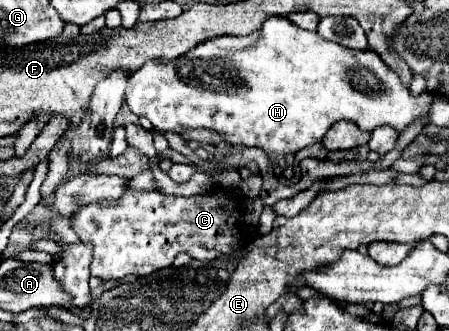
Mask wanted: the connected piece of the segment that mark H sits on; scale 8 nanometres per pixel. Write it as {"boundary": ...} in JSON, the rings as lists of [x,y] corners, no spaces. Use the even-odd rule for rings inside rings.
{"boundary":[[[268,18],[260,30],[256,30],[254,34],[248,36],[218,36],[212,38],[208,42],[202,42],[200,46],[192,48],[188,54],[182,54],[180,58],[176,58],[174,62],[160,62],[160,60],[148,60],[140,70],[136,70],[130,78],[128,78],[128,86],[126,86],[126,104],[128,108],[136,114],[136,116],[146,116],[152,126],[158,132],[178,132],[180,126],[190,126],[190,128],[208,128],[212,132],[218,132],[220,136],[224,136],[226,142],[230,142],[232,146],[256,146],[262,148],[270,158],[280,158],[280,156],[288,156],[288,154],[296,154],[298,150],[316,144],[324,138],[324,134],[328,132],[328,128],[340,120],[348,120],[352,124],[356,124],[360,130],[364,132],[372,132],[378,126],[390,126],[396,132],[402,132],[406,126],[410,126],[416,120],[424,120],[428,116],[428,108],[432,102],[432,94],[426,90],[420,96],[412,96],[408,86],[402,84],[402,80],[396,76],[396,72],[392,68],[388,68],[382,58],[372,52],[372,50],[352,50],[352,48],[344,48],[336,42],[324,40],[320,38],[316,32],[308,32],[308,30],[300,30],[296,24],[288,22],[288,18]]]}

